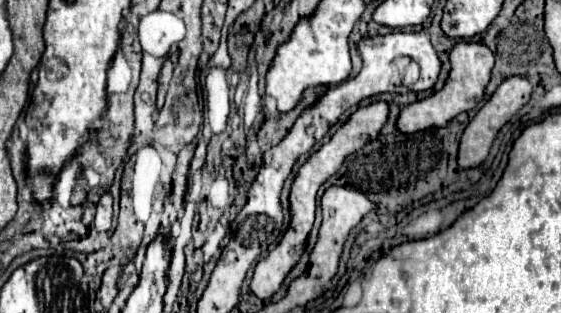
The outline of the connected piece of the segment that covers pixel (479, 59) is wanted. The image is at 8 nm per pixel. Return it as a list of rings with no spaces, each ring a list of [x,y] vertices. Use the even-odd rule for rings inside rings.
[[[457,43],[451,49],[449,59],[451,59],[451,73],[449,73],[443,89],[435,91],[433,95],[421,99],[421,101],[409,103],[407,107],[401,109],[397,123],[395,123],[395,127],[401,133],[415,133],[415,131],[423,131],[429,127],[447,125],[447,121],[451,121],[461,111],[473,109],[479,103],[479,99],[483,97],[483,91],[485,91],[485,85],[489,83],[491,67],[495,61],[493,53],[481,43]]]

